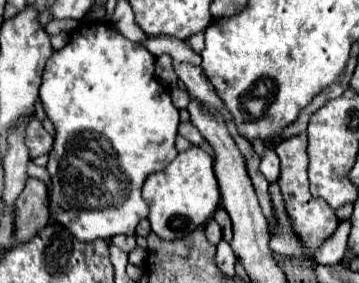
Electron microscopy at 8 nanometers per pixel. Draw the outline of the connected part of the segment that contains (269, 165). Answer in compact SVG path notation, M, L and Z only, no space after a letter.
M271 140L270 144L272 148L264 150L264 156L262 156L262 162L260 162L260 172L266 176L268 182L274 182L274 180L278 180L278 174L280 174L280 158L278 158L274 149L275 140Z

